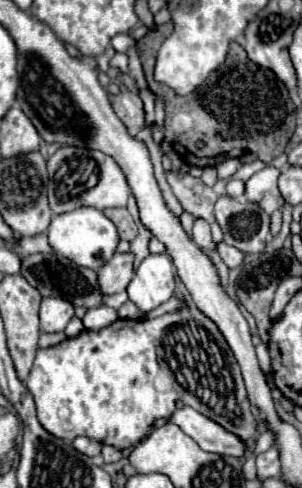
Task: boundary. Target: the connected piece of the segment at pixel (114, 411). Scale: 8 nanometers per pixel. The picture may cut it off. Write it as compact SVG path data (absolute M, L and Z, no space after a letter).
M183 302L175 312L163 314L153 320L115 320L111 326L101 330L81 330L75 338L67 338L55 346L37 350L31 374L25 382L37 408L41 426L57 438L73 440L75 436L87 436L101 444L125 450L143 440L149 426L165 416L163 398L179 394L177 398L229 430L237 434L247 446L255 442L257 420L251 414L251 404L241 378L241 368L229 350L217 324L205 318L197 306Z

